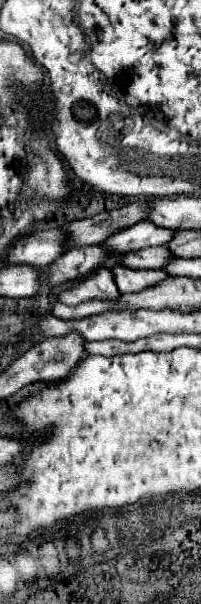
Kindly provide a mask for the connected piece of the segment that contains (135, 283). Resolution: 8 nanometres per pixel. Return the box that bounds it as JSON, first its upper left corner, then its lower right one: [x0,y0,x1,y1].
[110,265,166,293]

